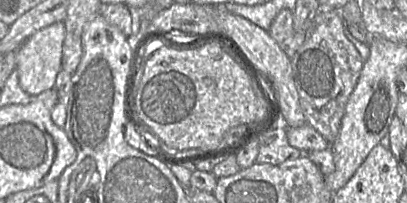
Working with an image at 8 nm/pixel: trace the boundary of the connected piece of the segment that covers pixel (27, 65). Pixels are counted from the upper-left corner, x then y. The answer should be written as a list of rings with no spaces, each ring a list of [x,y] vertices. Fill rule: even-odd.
[[[59,21],[38,30],[17,50],[16,69],[18,70],[19,83],[29,95],[37,96],[55,87],[57,75],[62,68],[65,35],[65,23]]]

